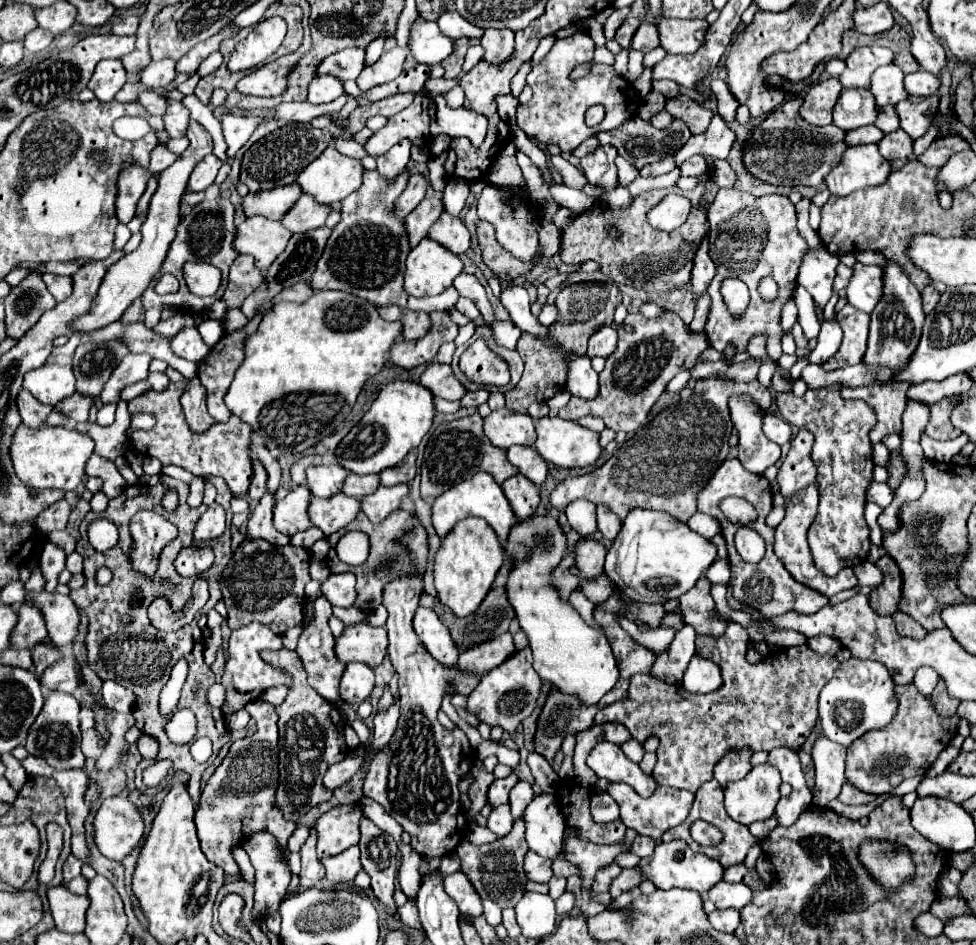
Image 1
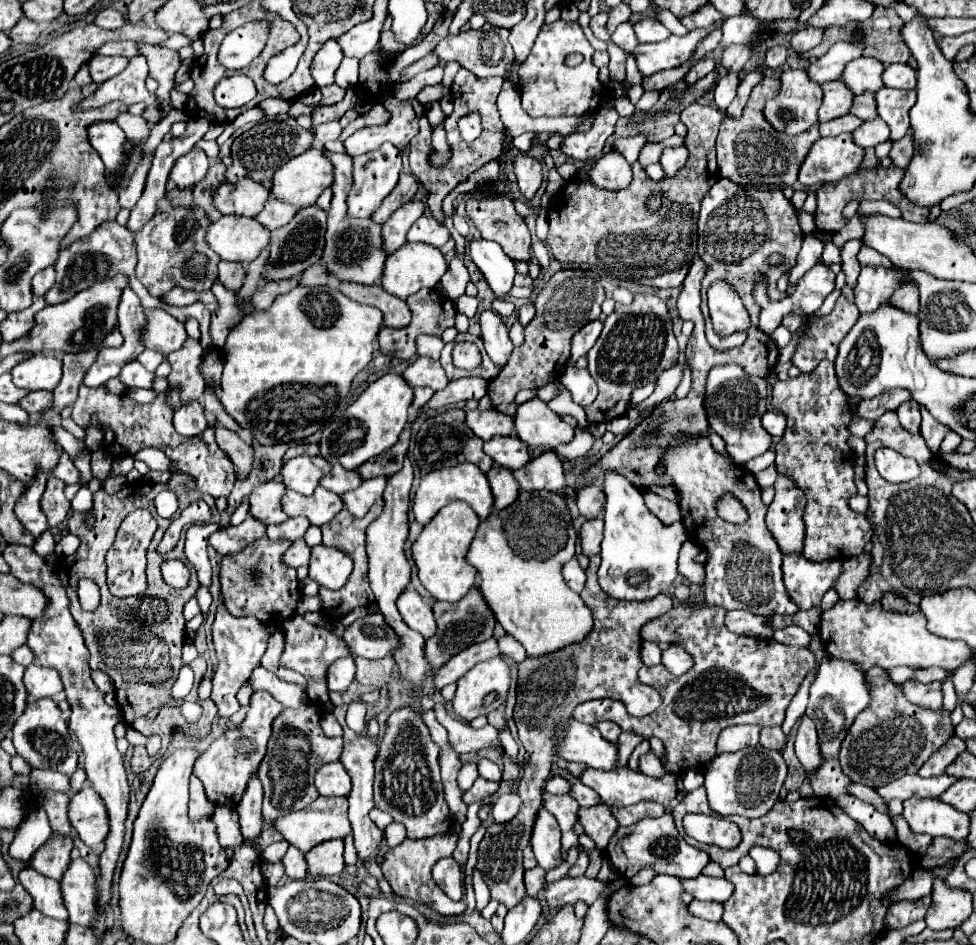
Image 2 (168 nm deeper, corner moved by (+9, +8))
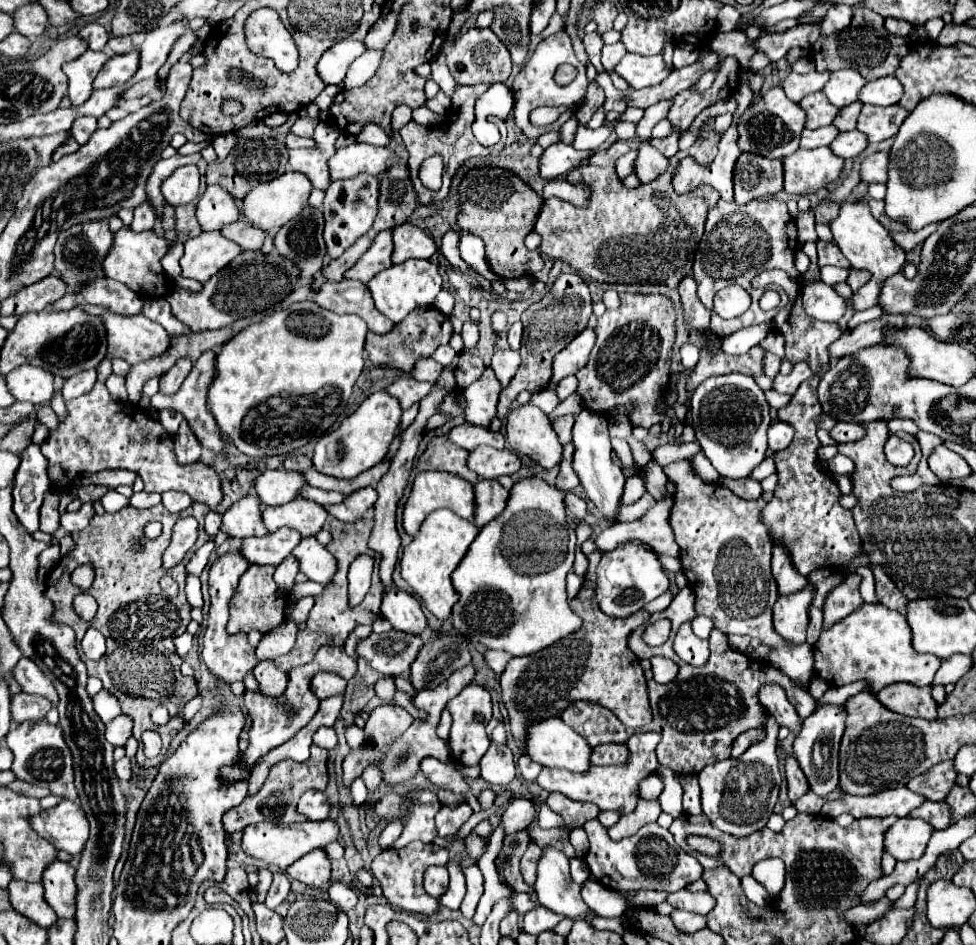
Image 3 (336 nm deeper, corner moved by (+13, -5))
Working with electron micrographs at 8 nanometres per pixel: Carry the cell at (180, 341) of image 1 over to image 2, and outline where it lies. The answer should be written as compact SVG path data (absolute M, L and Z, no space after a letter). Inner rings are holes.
M152 308L144 310L144 314L146 314L146 326L142 328L144 348L158 350L164 356L168 356L170 352L178 350L188 338L184 324L174 316L170 316L166 310Z

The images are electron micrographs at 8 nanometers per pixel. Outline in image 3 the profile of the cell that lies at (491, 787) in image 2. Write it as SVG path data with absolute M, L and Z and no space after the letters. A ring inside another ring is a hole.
M464 801L462 805L458 805L456 809L450 809L450 807L442 807L436 815L436 829L438 829L438 835L440 837L446 837L446 835L454 835L472 815L472 809L470 805Z

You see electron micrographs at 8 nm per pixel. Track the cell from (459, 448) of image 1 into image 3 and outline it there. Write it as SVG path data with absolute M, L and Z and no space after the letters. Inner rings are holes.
M434 435L428 441L426 451L418 457L416 469L418 471L446 471L446 473L454 473L454 475L464 477L472 485L476 485L480 481L480 477L468 469L466 457L468 457L468 451L464 451L458 445L454 445L448 439L448 435Z

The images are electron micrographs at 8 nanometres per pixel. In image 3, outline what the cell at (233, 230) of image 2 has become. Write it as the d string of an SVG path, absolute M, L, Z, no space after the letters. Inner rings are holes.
M220 231L202 233L184 243L184 255L180 259L182 275L198 281L208 281L218 269L224 269L242 249L234 241L222 237Z

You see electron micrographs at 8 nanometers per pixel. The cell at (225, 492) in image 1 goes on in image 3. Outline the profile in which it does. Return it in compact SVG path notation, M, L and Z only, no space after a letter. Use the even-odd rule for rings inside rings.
M156 505L150 509L136 509L136 507L124 507L118 513L104 513L104 515L94 515L90 525L84 531L72 533L70 537L74 539L76 547L72 553L60 559L60 563L50 571L48 575L48 589L46 595L54 601L56 605L56 619L58 623L66 623L76 631L76 641L78 641L78 651L82 653L80 641L86 633L88 627L98 629L106 637L106 653L100 661L90 661L84 659L88 667L88 675L98 677L104 683L104 689L110 691L120 701L122 715L132 717L134 729L132 735L139 742L139 748L135 755L136 763L141 768L149 768L150 764L146 760L141 742L142 731L154 729L150 721L150 711L156 705L168 707L172 719L166 727L160 727L160 737L164 741L161 754L154 759L160 764L170 747L170 739L184 727L184 703L194 699L198 695L196 689L196 679L194 677L184 677L180 673L182 659L176 655L176 649L172 645L172 639L178 635L180 627L184 627L192 621L190 619L190 605L186 601L184 589L180 589L180 595L176 599L168 599L160 585L158 579L166 575L162 569L162 551L170 543L170 531L172 525L180 519L178 513L170 513L164 505ZM150 521L160 521L164 525L162 535L156 539L146 539L144 537L144 527ZM140 539L144 543L142 553L132 553L132 541ZM80 565L92 565L94 569L94 583L88 589L90 595L98 601L98 617L92 623L82 621L74 609L72 609L72 599L80 591L72 581L72 571Z

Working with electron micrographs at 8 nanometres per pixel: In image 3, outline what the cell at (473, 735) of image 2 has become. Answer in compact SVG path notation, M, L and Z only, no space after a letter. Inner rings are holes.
M492 743L480 761L482 777L492 785L508 785L514 779L512 751L506 745Z

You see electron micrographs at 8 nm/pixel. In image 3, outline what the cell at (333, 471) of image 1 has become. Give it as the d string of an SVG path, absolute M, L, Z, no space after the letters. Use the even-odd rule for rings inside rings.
M274 469L264 471L256 483L254 489L258 491L258 497L264 505L284 505L300 497L300 489L306 485L302 473L290 471L290 469Z

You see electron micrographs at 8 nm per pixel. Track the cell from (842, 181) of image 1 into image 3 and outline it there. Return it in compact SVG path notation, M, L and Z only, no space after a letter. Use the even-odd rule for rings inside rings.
M798 149L794 155L784 159L784 191L790 195L808 195L830 185L838 179L844 169L844 159L836 157L832 149Z

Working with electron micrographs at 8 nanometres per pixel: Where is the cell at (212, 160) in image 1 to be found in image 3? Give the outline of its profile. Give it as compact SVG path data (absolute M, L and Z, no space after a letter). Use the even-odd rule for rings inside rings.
M186 165L176 169L164 183L162 195L166 197L168 205L186 205L198 197L200 187L200 171L196 165Z

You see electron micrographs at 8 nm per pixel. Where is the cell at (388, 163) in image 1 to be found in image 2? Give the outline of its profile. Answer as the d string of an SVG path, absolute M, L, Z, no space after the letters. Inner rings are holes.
M382 144L382 148L368 152L366 156L356 156L352 168L352 188L348 192L348 216L350 218L370 218L374 210L382 204L382 200L392 192L398 182L398 174L402 168L402 156L392 144Z

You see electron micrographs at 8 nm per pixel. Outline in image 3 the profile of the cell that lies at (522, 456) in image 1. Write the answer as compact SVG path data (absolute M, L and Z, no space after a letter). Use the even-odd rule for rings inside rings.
M478 447L470 453L468 467L482 479L498 479L502 475L516 473L522 467L522 463L512 449Z

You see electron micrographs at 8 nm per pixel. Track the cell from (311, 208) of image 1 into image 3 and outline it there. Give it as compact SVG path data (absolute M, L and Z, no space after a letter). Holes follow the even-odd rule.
M236 221L232 225L226 225L222 229L222 235L232 239L234 243L238 243L242 249L252 249L258 251L268 235L268 231L262 229L254 229L248 221Z

